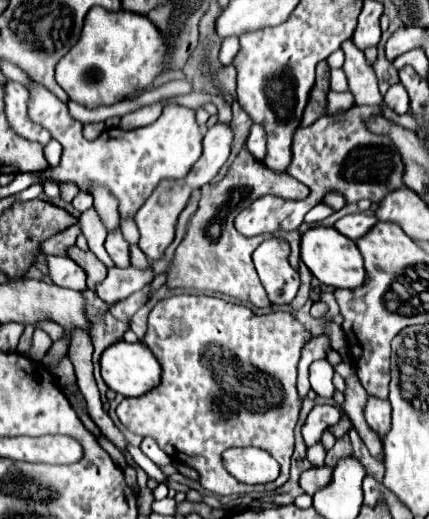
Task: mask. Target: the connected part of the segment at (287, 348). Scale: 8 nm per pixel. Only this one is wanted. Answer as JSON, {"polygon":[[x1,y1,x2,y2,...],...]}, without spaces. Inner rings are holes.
{"polygon":[[181,294,171,296,155,304,149,312,149,328,141,342,161,360,161,384,137,398,125,398,117,406,117,416,121,424,133,434,147,438,151,436,163,452,171,456,173,462,187,462,199,472,199,482,203,488,227,496,227,494,247,494,247,492,267,492,277,490,289,478,289,458,293,454,293,430,299,418,301,400,297,396,297,362,301,358,303,346,311,340,311,332,293,318,289,312,271,312,265,316,253,314,247,306,225,302,217,296,203,294],[243,374,255,376,259,384,259,396,251,394,237,378],[229,446,257,446,267,450,279,464,281,474,275,482,261,486,245,486,237,482,221,464,221,450]]}

